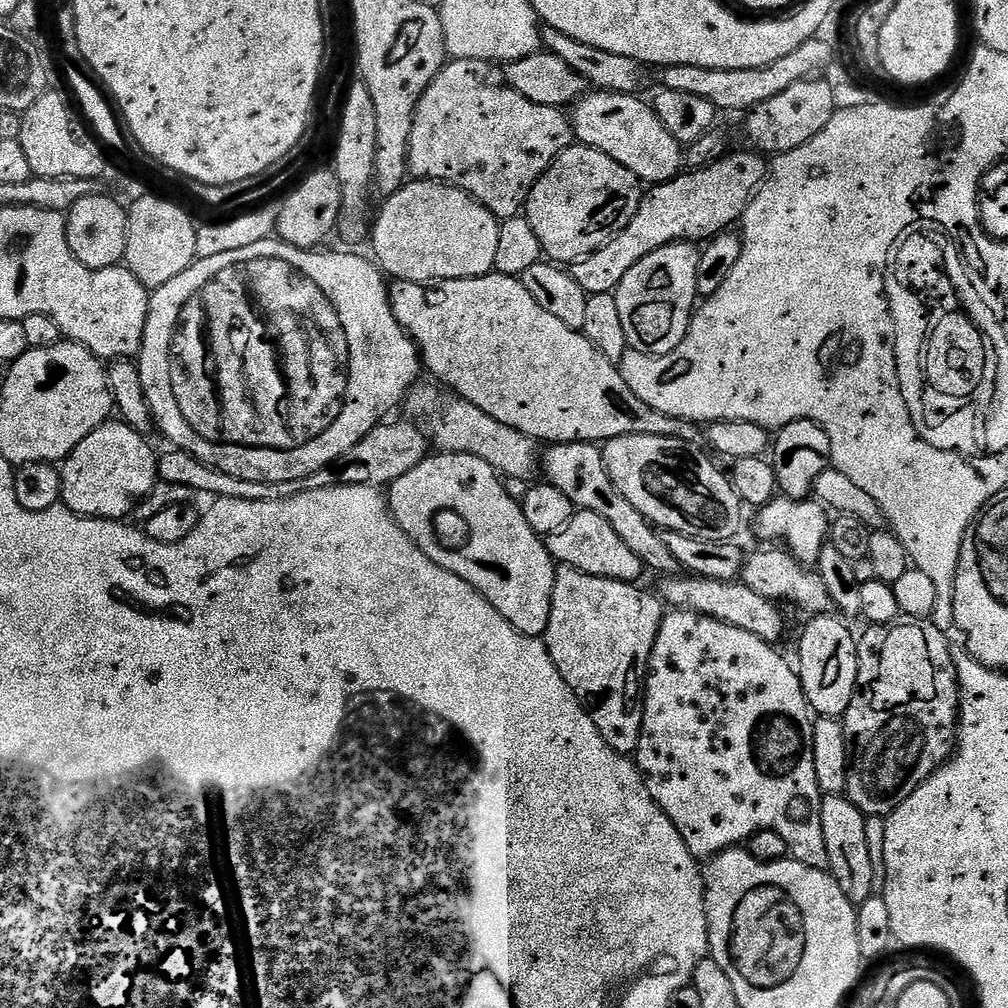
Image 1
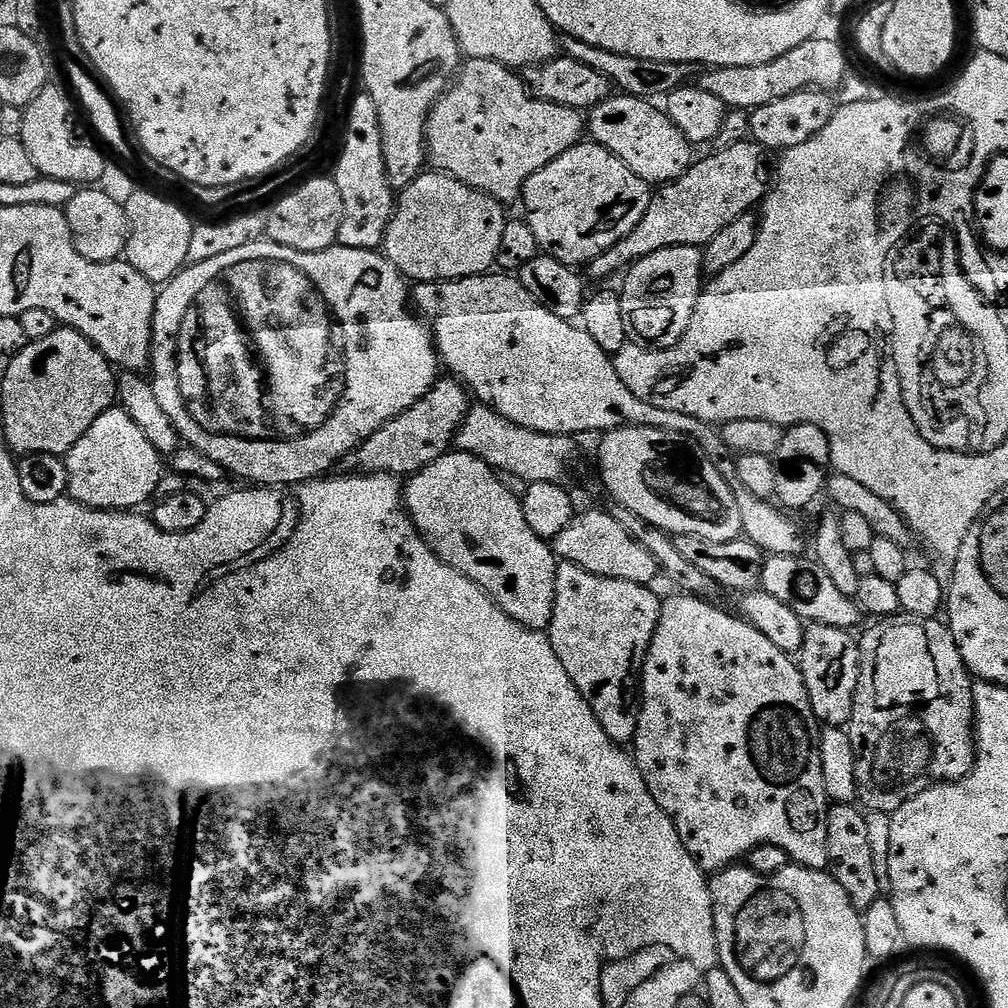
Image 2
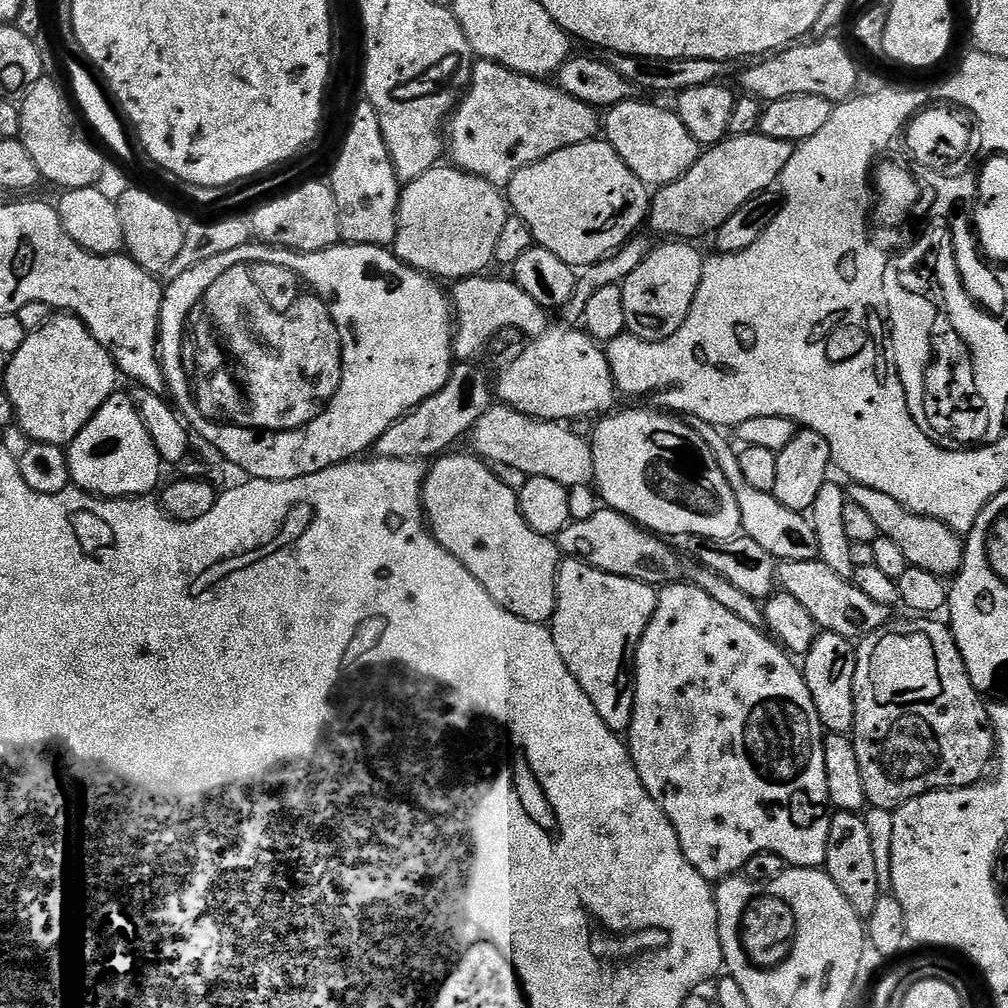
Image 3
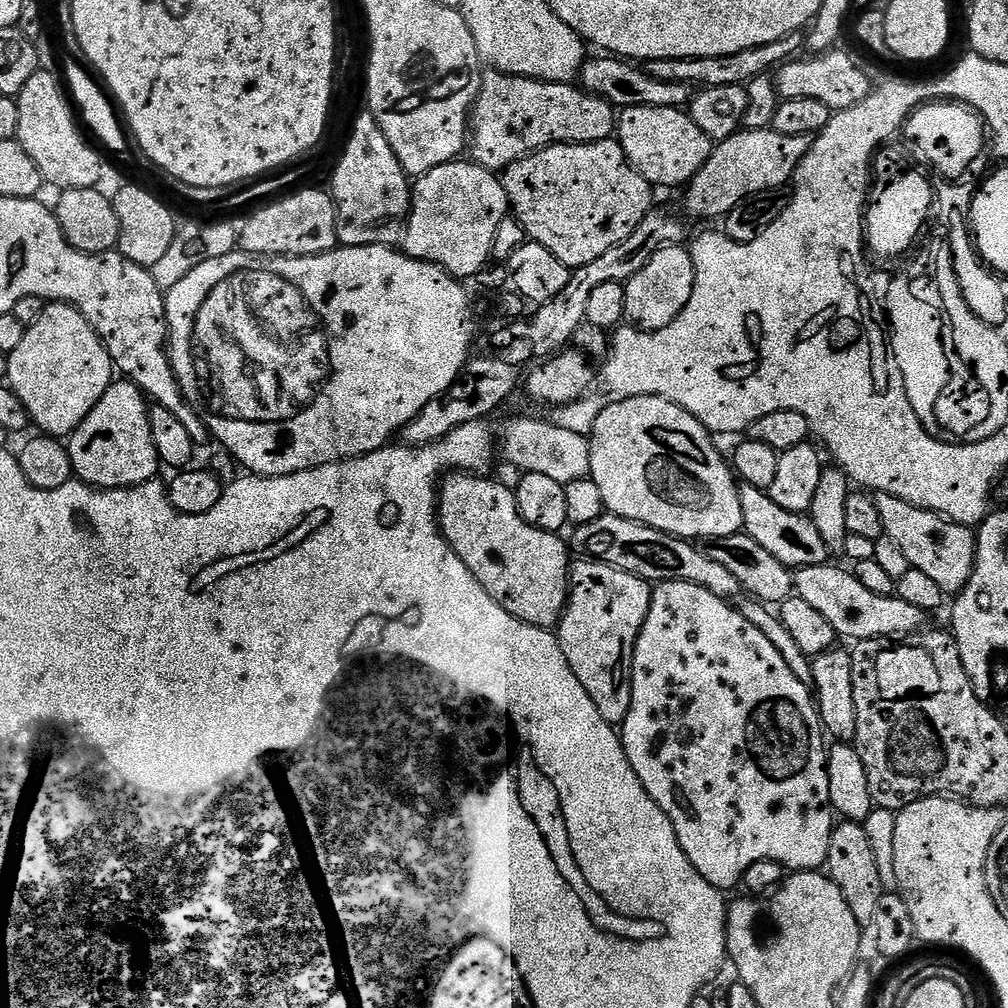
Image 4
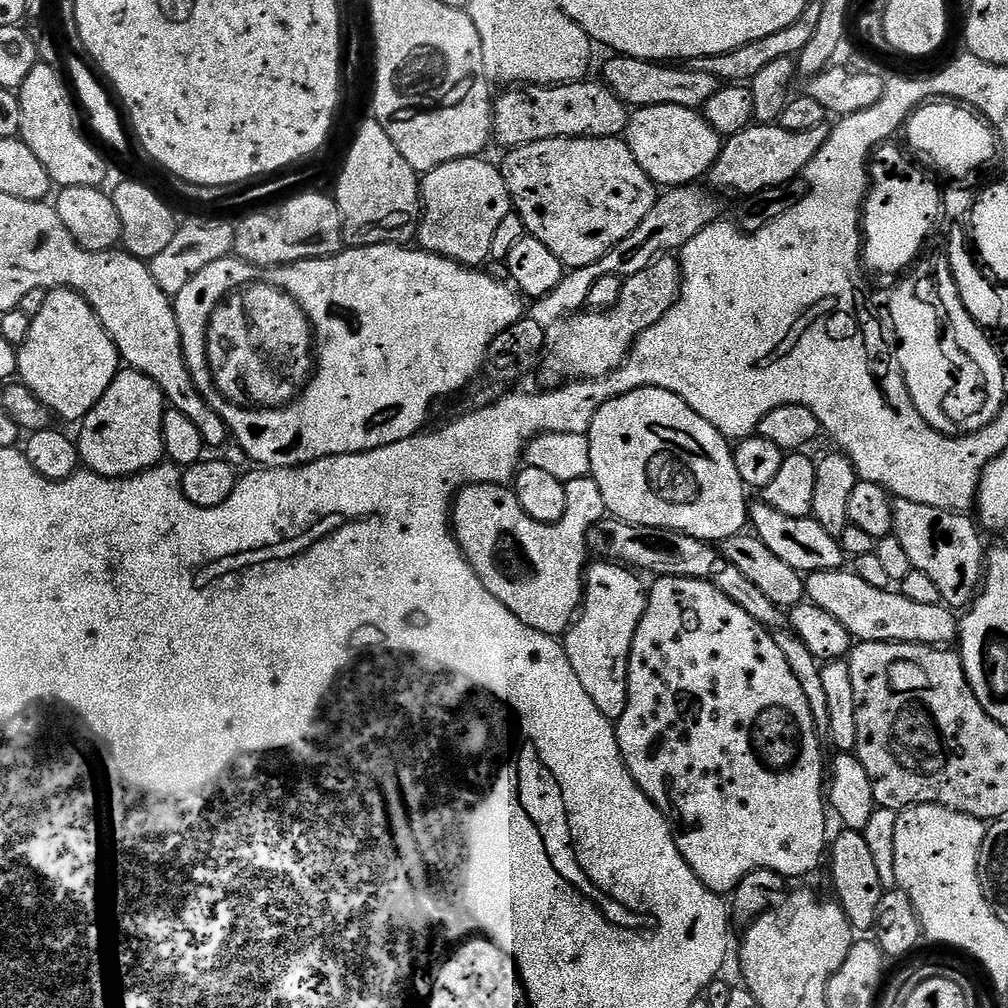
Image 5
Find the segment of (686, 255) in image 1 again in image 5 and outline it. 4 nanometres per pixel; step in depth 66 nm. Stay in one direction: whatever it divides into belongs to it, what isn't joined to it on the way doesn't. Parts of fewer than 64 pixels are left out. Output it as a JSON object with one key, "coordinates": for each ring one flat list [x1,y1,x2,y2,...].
{"coordinates":[[675,259,652,261,646,270,627,277,622,286,622,298,607,310,581,310,560,321,555,329,556,341,551,341,542,361,545,385,560,386,565,382,593,380,610,374,628,357,632,343,650,326,668,313,680,296,680,266]]}

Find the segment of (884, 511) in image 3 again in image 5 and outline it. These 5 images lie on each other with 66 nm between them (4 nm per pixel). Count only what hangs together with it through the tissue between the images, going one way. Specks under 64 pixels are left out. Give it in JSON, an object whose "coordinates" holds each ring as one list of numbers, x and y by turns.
{"coordinates":[[896,500,892,506,892,531,906,549,913,568,922,570,922,574,928,575,934,586,938,586,941,601,953,610,967,609,980,591,986,567,986,544,980,541,981,529,977,521,963,512,947,512,934,506,922,506,918,502]]}

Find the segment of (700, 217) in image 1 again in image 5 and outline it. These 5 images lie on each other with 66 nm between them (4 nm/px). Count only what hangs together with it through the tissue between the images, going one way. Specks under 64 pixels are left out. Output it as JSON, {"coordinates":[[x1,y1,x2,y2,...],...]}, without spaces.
{"coordinates":[[779,123,757,124,727,137,710,173,710,184,721,193,737,192,737,197,752,196,774,186,797,179,809,162,822,150,830,131,827,123,814,130,786,130]]}

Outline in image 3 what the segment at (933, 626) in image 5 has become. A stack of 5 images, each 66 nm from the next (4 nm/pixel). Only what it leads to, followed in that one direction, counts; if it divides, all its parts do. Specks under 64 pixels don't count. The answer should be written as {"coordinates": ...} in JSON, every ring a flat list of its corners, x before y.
{"coordinates":[[819,559,810,562,783,561,778,568,778,584,783,592,790,594,790,598,794,598,809,612,810,618,814,618,817,629,833,632,853,642,859,641,872,632,880,632,890,616,890,609,886,606,878,606,878,602,866,598,866,594,862,594,862,590,858,590,851,580,844,580,838,574,834,574,834,570,830,570,830,566,821,564]]}

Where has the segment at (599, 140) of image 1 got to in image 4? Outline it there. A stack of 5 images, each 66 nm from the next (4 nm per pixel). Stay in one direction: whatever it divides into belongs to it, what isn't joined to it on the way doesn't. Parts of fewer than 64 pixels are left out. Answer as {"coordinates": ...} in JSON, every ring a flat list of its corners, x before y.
{"coordinates":[[625,108,619,113,615,135,632,166,657,189,687,185,689,180,696,177,698,170,702,170,714,147,714,141,698,130,691,115,678,108]]}

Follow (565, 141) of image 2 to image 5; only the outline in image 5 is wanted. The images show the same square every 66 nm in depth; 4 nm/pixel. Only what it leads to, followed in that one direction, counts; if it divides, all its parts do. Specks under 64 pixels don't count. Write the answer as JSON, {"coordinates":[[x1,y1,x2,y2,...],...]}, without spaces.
{"coordinates":[[585,78,574,84,525,84,523,86,508,86,504,92,495,97,492,105,492,134,495,143,501,144,501,149,507,150,526,146,530,142,542,142,550,138,574,138,575,136,593,136,606,138,623,137,628,128,630,109,603,82,595,84,592,78]]}

